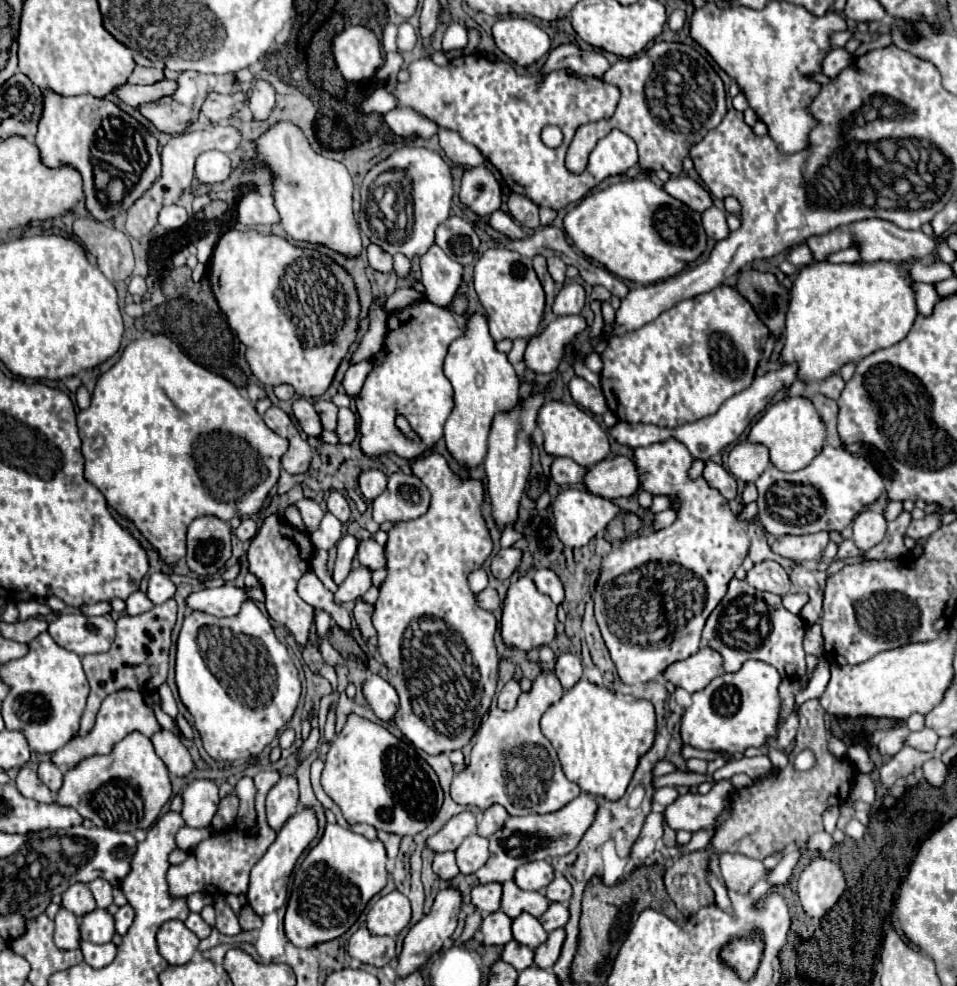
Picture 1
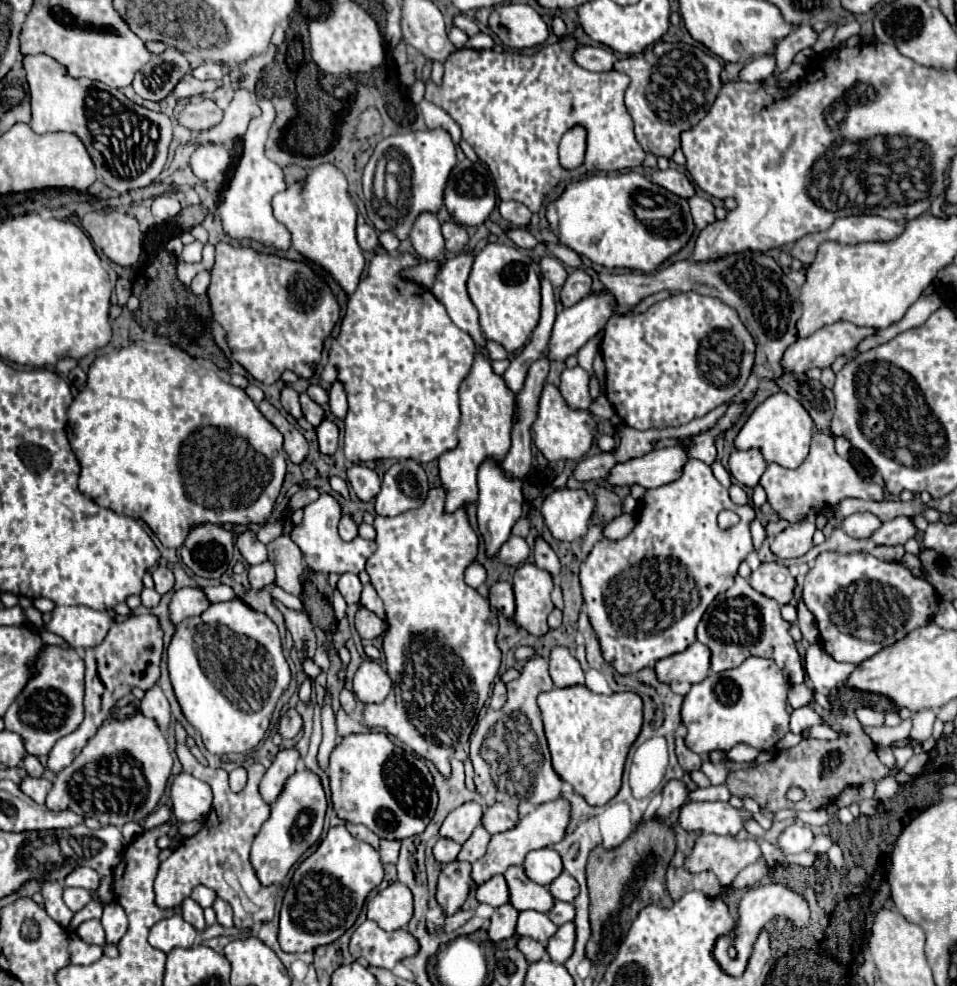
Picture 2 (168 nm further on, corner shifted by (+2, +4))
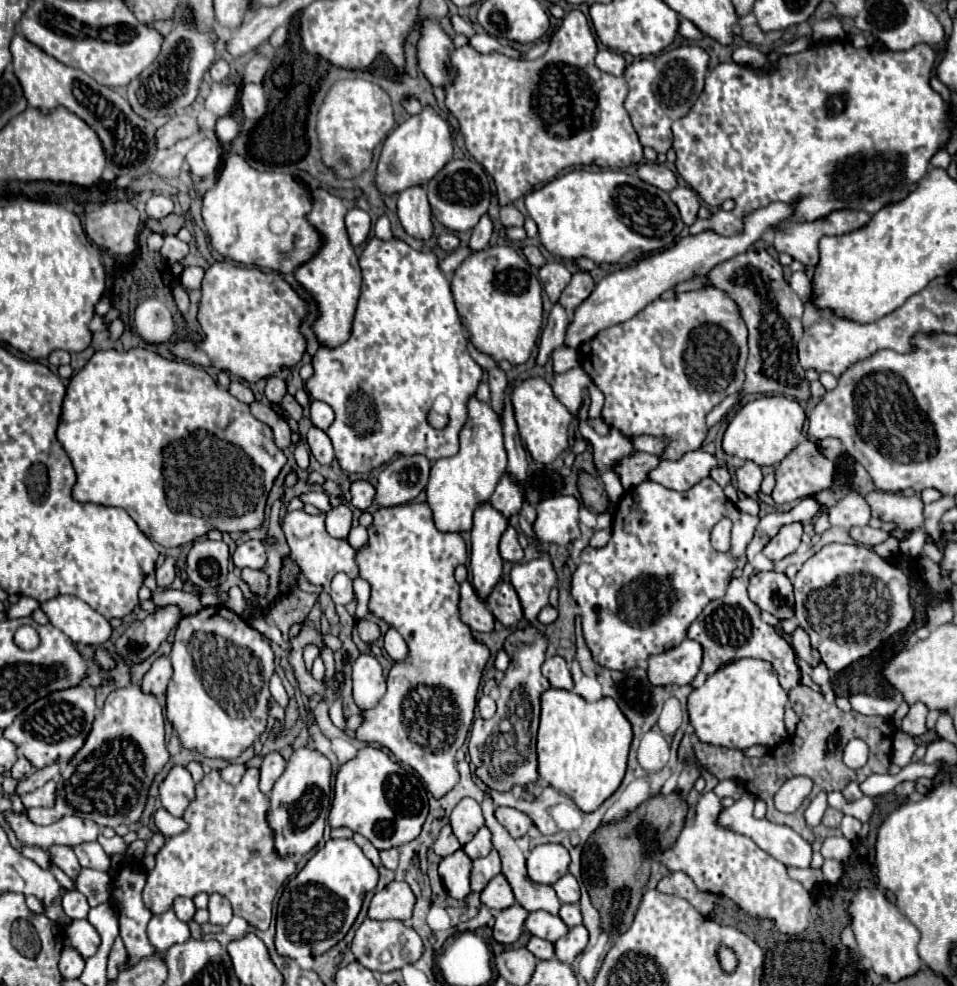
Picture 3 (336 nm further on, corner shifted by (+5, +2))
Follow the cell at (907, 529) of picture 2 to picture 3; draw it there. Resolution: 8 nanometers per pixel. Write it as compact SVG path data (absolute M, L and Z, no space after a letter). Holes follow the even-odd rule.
M864 526L864 528L852 528L850 530L850 536L858 542L858 544L864 544L868 548L876 546L876 544L882 544L890 538L890 532L888 530L880 530L880 528L872 528L872 526Z

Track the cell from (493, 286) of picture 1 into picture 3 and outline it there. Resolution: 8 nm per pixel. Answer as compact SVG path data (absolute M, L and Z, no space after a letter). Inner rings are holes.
M492 246L474 252L456 268L450 286L458 314L470 332L472 344L480 352L490 354L496 362L508 360L510 364L524 364L530 358L542 326L542 286L536 278L534 268L524 256L520 256L512 246Z

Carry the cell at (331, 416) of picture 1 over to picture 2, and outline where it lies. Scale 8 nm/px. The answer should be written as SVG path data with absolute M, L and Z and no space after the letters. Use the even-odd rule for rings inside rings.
M299 394L299 402L301 402L301 410L303 410L303 418L313 424L319 426L319 422L325 418L325 412L319 404L315 404L307 394Z

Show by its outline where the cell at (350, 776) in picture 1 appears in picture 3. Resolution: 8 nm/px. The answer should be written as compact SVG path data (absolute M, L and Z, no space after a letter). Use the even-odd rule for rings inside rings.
M364 746L358 754L340 764L334 782L334 800L330 808L332 828L348 826L352 832L366 836L378 850L402 846L414 840L428 816L428 792L416 772L394 762L388 752Z

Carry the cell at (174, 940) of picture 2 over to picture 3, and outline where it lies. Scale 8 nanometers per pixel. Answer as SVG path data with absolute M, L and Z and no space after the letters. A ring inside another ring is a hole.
M172 910L154 914L148 924L148 940L156 950L166 952L170 946L190 940L190 928L186 922L180 922Z

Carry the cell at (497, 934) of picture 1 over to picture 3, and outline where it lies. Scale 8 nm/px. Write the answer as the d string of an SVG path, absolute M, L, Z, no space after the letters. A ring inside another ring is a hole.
M514 904L506 910L502 910L494 922L494 940L500 944L506 944L506 946L516 942L518 936L522 934L522 924L524 924L526 916L528 916L528 912L520 904Z

